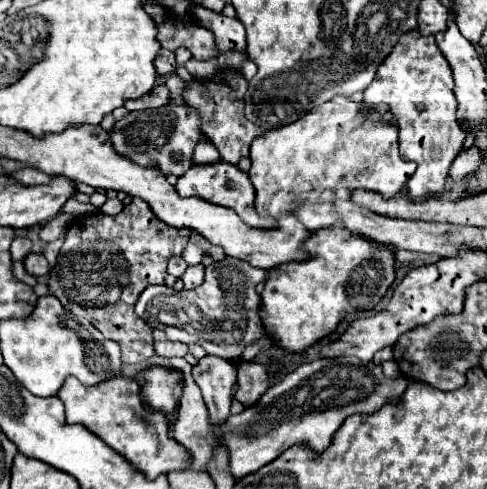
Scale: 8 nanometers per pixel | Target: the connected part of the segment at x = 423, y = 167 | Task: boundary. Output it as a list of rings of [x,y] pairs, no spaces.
[[[417,30],[405,34],[393,48],[393,54],[377,68],[373,82],[365,90],[363,102],[389,106],[399,128],[401,158],[417,162],[417,170],[407,182],[407,198],[415,202],[441,192],[449,166],[465,142],[465,132],[455,116],[457,100],[453,94],[451,66],[437,50],[435,38],[425,38]]]

